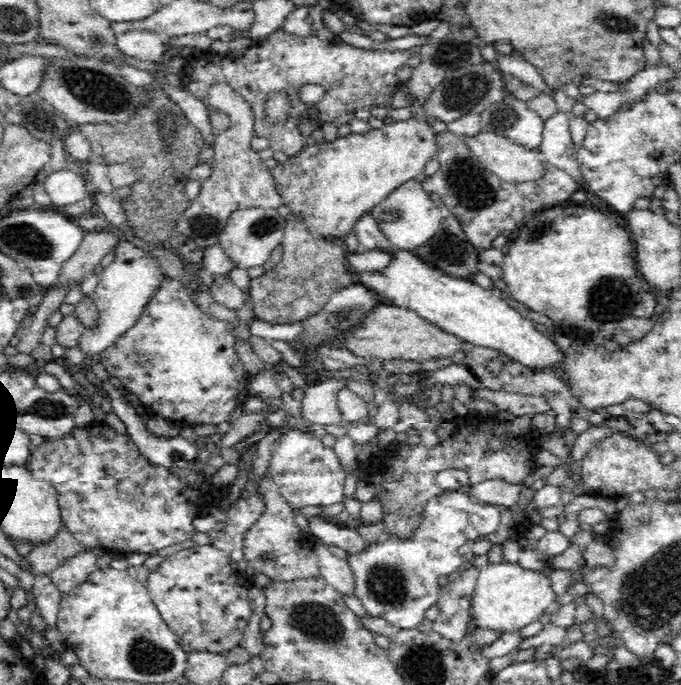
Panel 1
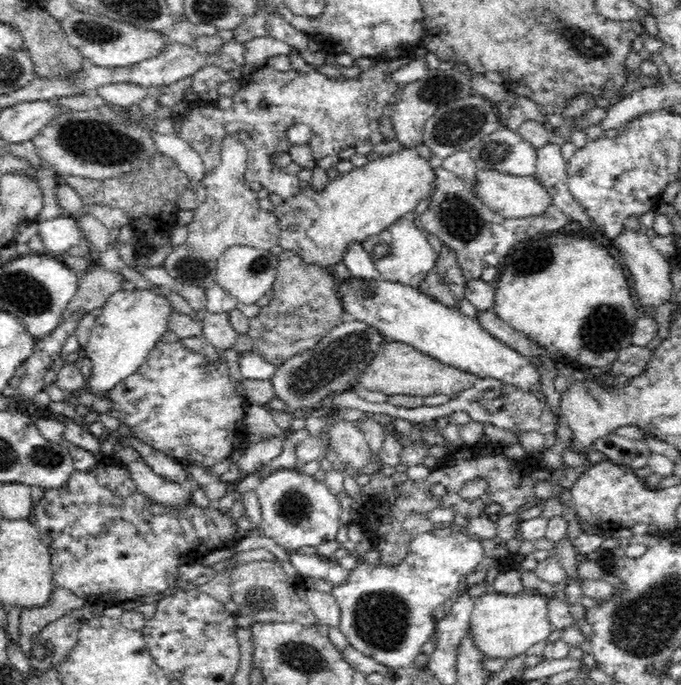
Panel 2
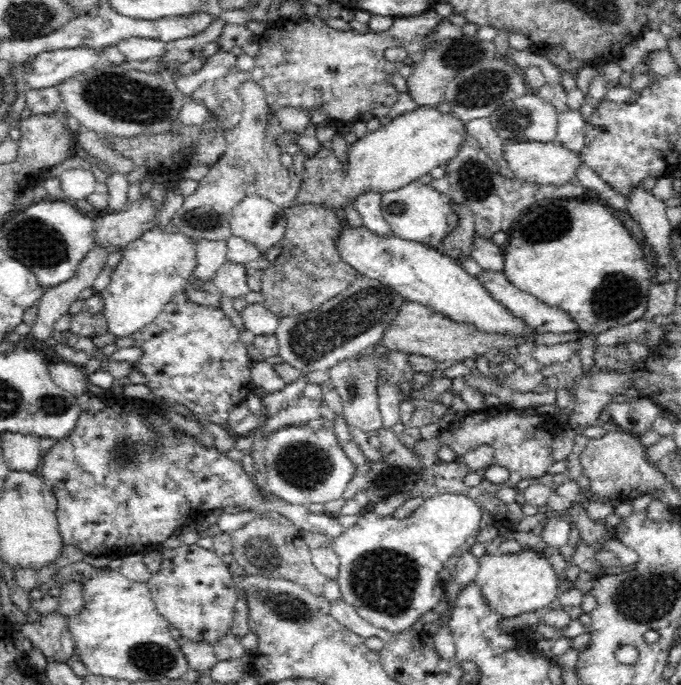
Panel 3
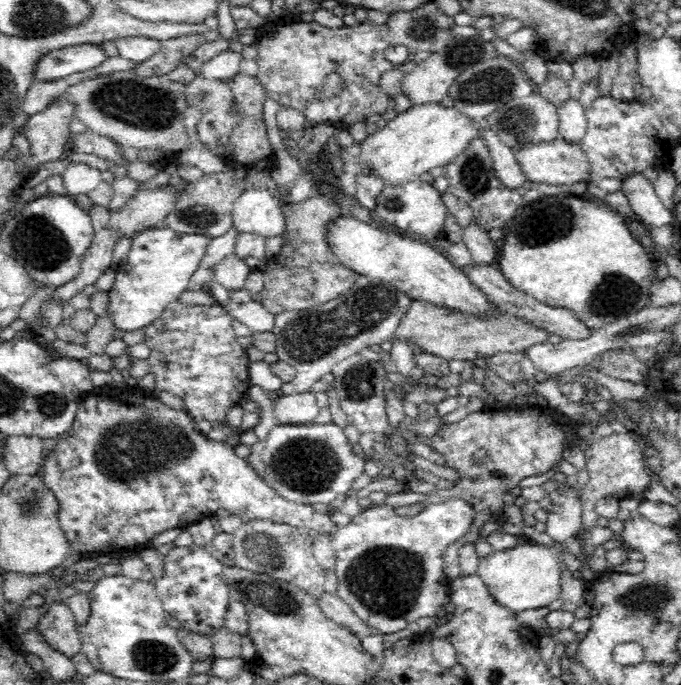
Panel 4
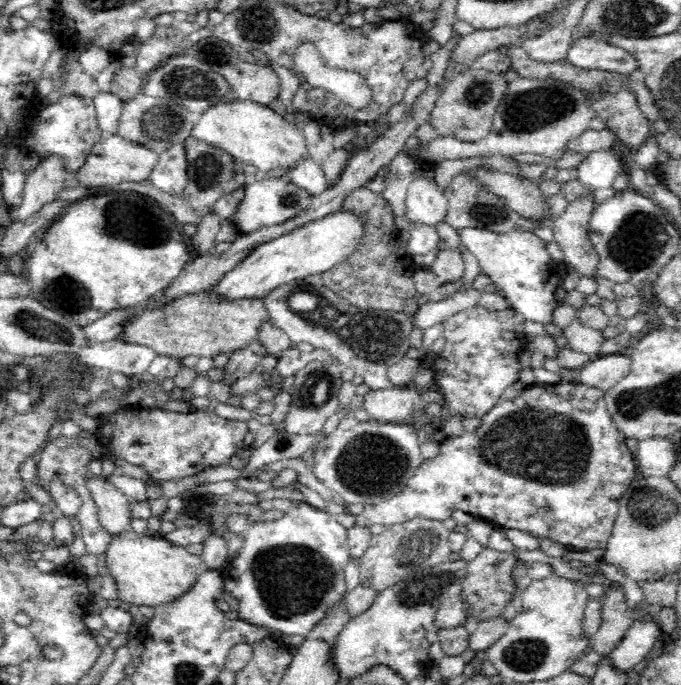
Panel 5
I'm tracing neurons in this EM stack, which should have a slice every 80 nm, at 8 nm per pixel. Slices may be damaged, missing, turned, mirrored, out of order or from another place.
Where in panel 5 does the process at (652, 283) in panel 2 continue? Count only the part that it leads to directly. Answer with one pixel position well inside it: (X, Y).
(42, 186)

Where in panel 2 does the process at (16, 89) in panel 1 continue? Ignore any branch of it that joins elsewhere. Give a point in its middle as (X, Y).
(21, 123)

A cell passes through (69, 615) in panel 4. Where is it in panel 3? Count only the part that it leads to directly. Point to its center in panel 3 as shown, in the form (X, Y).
(50, 634)

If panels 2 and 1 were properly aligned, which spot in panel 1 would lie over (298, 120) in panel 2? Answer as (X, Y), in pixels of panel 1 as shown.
(311, 79)

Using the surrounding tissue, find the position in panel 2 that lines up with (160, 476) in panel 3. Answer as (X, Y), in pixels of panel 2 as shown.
(155, 522)

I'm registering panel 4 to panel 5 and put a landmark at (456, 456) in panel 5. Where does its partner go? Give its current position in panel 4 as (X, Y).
(224, 456)

